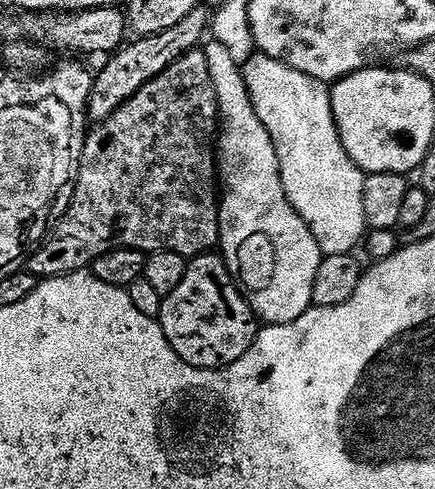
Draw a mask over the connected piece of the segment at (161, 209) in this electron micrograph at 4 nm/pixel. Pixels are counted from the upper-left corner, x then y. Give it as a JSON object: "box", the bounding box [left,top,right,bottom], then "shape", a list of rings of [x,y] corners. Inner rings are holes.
{"box":[26,47,221,279],"shape":[[[196,47],[191,52],[177,59],[165,71],[161,71],[151,82],[145,83],[141,91],[137,91],[115,113],[110,113],[104,121],[94,126],[95,130],[87,137],[83,145],[83,157],[77,161],[77,180],[73,195],[73,212],[59,221],[57,229],[44,240],[43,244],[27,259],[26,272],[38,279],[64,277],[66,273],[78,273],[94,266],[102,253],[114,249],[139,249],[148,255],[173,251],[177,255],[199,257],[202,253],[212,252],[219,245],[219,203],[221,185],[217,180],[217,134],[219,132],[219,96],[213,87],[213,75],[209,75],[207,54],[202,48]]]}

